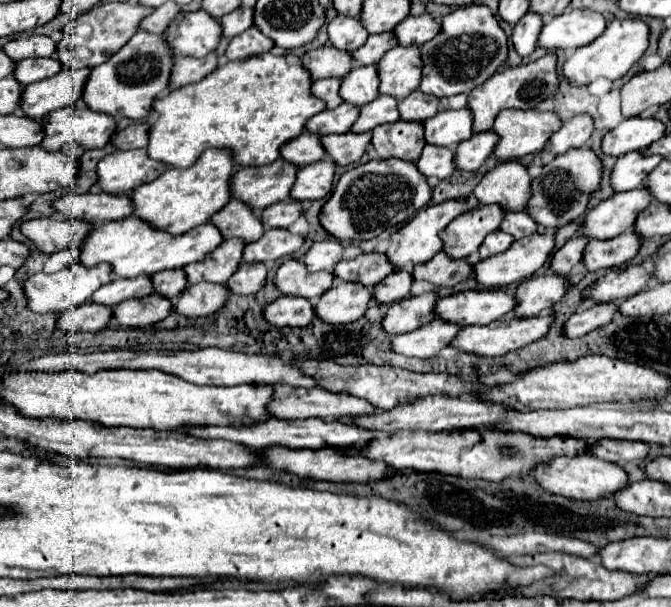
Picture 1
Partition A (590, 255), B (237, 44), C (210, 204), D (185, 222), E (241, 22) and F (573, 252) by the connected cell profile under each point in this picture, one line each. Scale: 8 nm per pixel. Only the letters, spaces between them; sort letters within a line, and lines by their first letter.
A
B
C D
E
F

